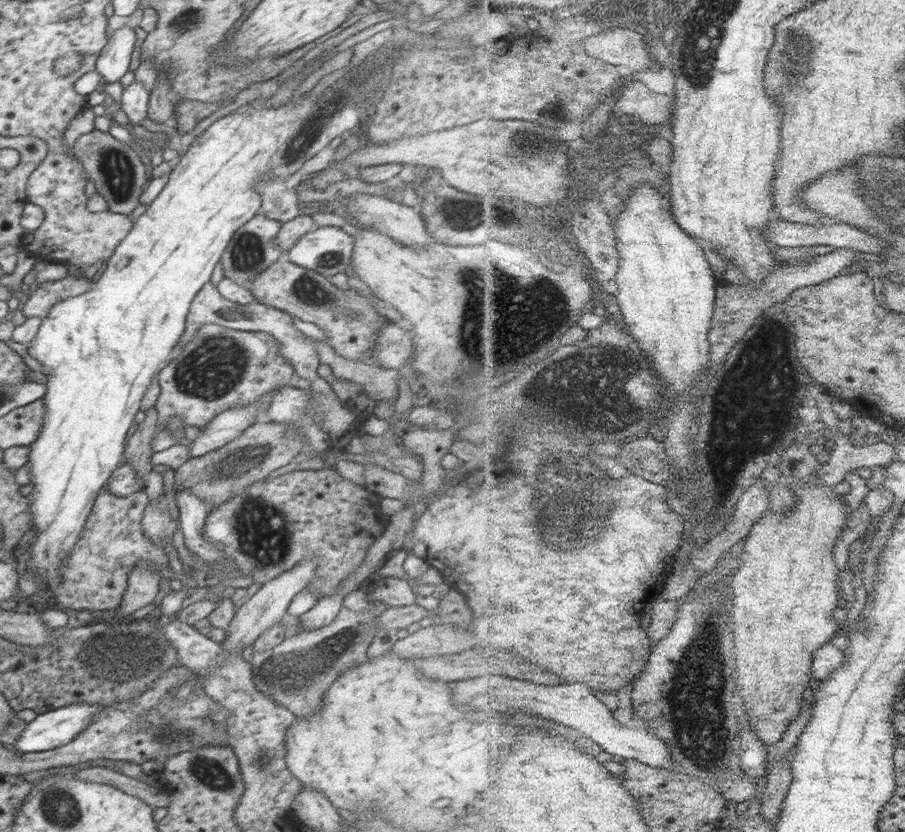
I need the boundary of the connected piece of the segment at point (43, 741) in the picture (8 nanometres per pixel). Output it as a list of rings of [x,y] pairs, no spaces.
[[[98,703],[61,705],[57,709],[39,714],[27,724],[16,740],[22,752],[44,752],[70,743],[76,735],[101,711]]]

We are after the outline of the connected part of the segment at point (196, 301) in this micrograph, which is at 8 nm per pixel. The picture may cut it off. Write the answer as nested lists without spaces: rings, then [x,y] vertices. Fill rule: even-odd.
[[[209,281],[201,288],[201,291],[193,298],[186,317],[186,332],[182,333],[181,339],[178,341],[177,348],[184,348],[192,338],[195,337],[196,332],[206,326],[207,324],[219,324],[224,328],[235,330],[256,330],[265,333],[270,333],[282,344],[282,355],[288,359],[295,368],[295,374],[301,378],[316,378],[318,366],[324,361],[324,356],[319,355],[316,351],[316,345],[310,340],[308,336],[304,335],[294,327],[291,316],[283,310],[272,308],[266,304],[257,304],[253,302],[248,305],[240,305],[237,302],[232,302],[223,298],[219,293],[217,287],[212,285]]]

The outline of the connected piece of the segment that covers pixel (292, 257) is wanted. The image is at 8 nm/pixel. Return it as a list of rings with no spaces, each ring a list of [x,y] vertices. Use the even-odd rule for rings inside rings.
[[[316,226],[289,248],[285,258],[300,267],[331,278],[338,273],[345,273],[350,266],[353,241],[354,238],[341,227]]]

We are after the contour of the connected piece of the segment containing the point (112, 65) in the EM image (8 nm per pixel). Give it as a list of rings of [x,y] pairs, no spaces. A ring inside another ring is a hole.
[[[122,26],[110,35],[95,67],[103,84],[118,82],[128,71],[136,39],[136,33],[128,26]]]

